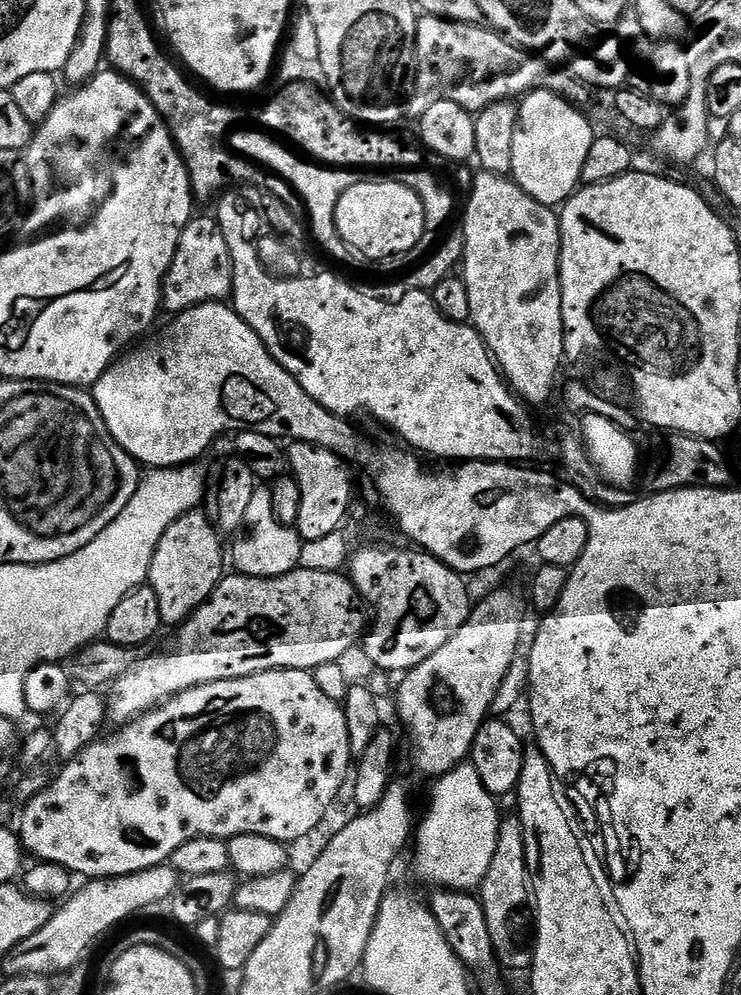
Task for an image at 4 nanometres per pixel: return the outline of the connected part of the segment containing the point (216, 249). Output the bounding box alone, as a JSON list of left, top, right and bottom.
[162,215,234,314]

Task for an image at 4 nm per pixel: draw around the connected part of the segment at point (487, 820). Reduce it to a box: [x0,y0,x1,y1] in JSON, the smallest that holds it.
[414,762,502,889]

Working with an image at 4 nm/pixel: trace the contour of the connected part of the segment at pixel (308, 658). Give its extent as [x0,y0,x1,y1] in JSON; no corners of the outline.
[108,567,366,726]

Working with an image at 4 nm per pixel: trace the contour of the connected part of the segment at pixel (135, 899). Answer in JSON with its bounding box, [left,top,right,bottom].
[3,866,178,977]

